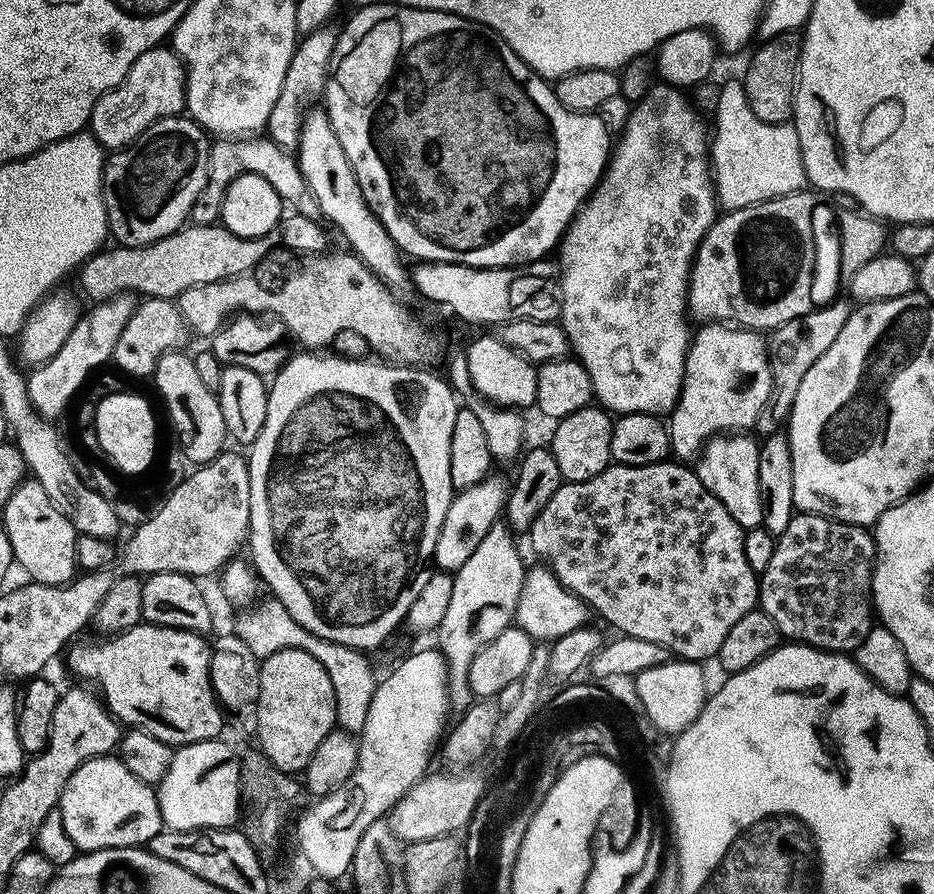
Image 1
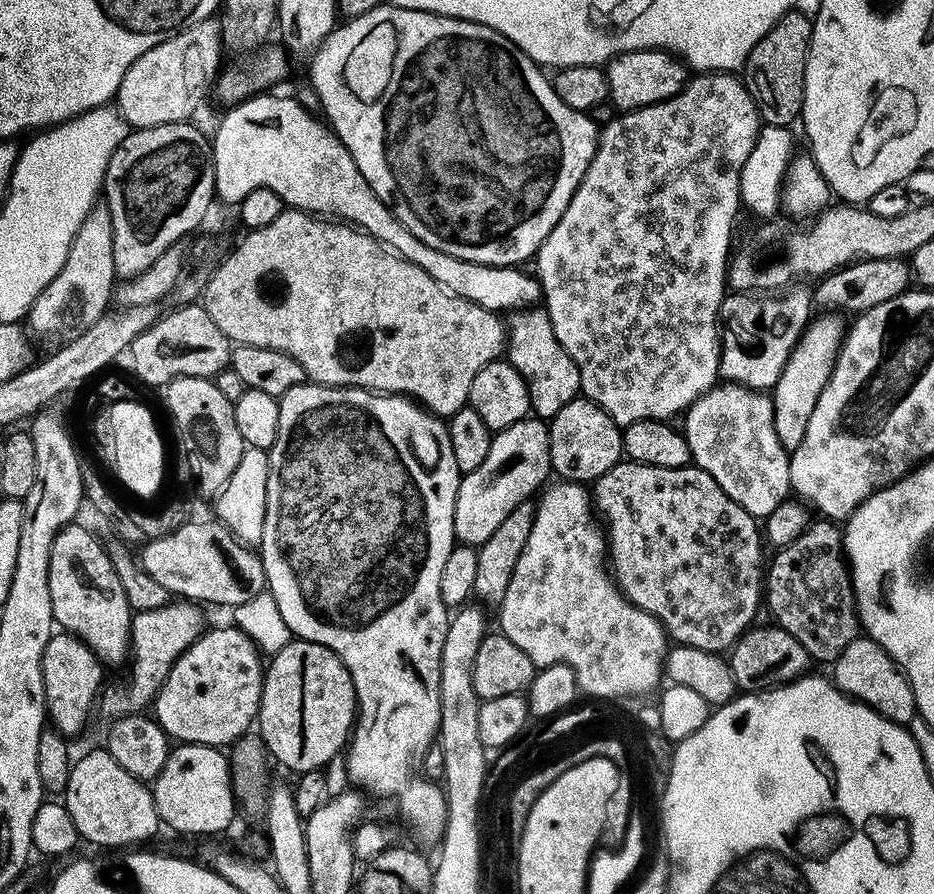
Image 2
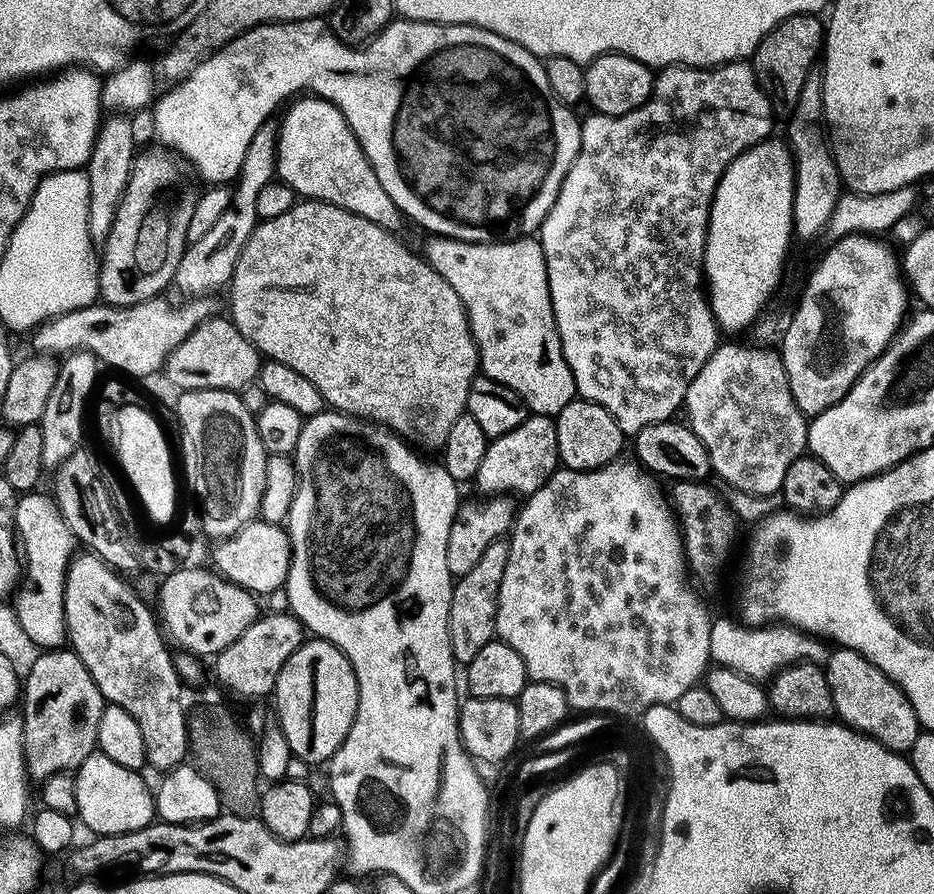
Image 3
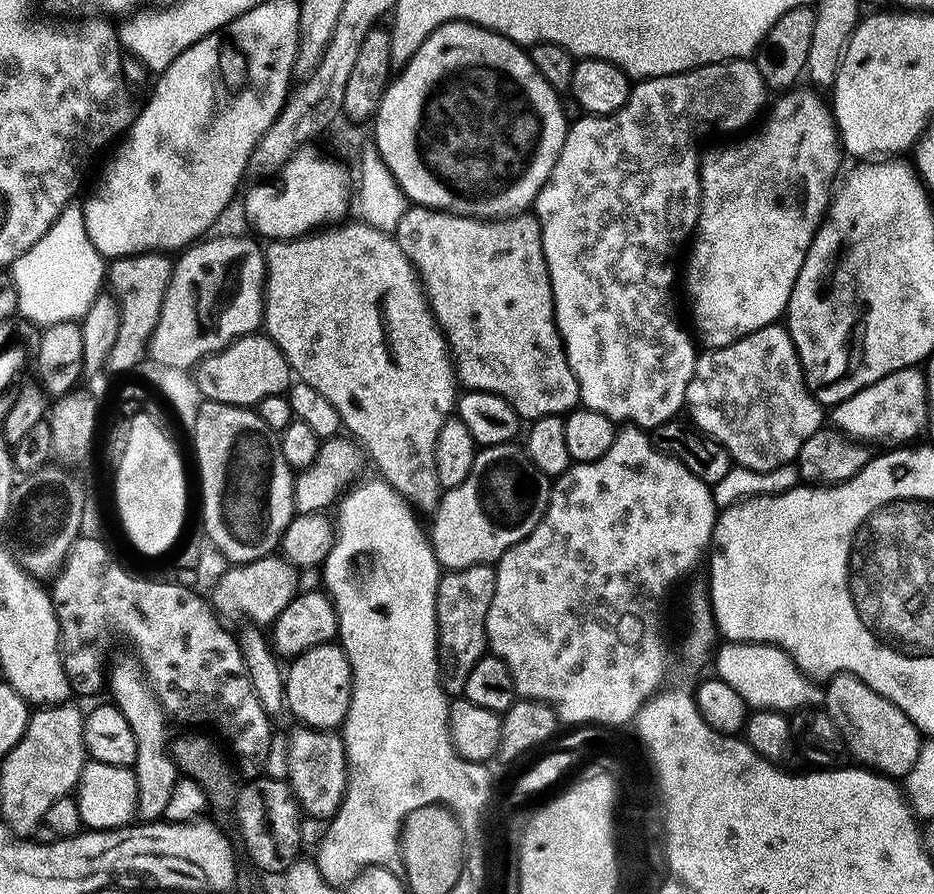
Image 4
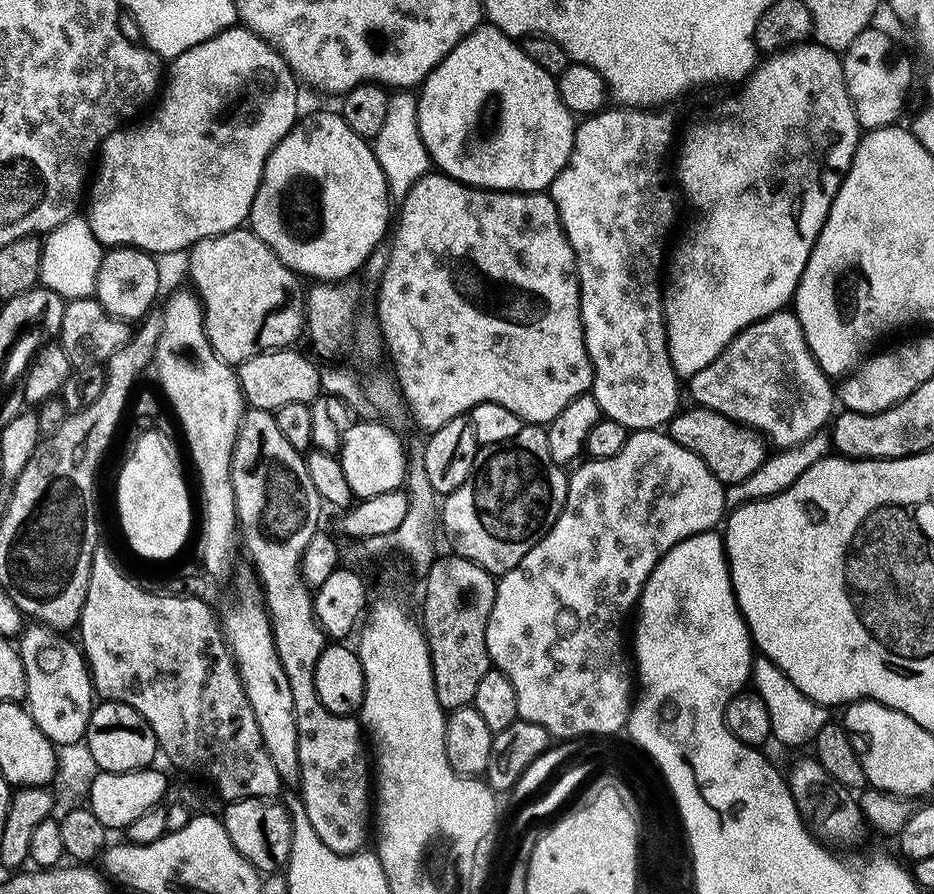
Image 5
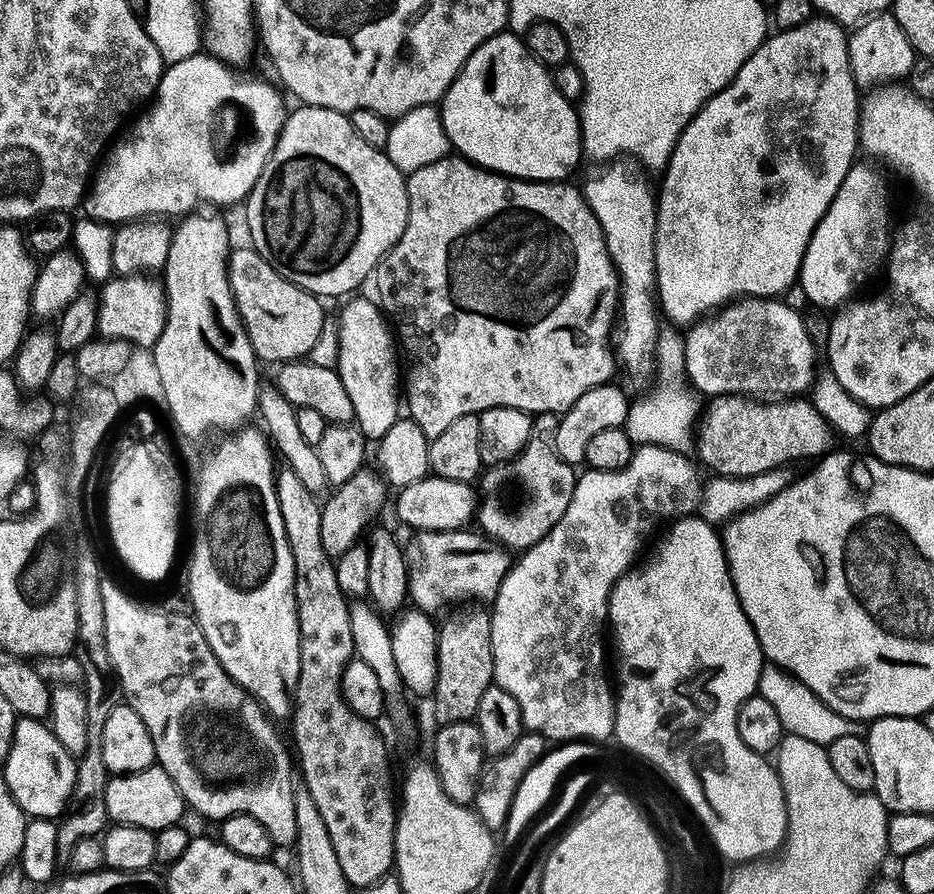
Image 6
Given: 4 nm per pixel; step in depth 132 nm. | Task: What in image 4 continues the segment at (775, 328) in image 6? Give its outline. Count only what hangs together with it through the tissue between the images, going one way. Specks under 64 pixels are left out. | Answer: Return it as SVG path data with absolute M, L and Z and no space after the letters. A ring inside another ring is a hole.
M783 323L767 324L733 344L701 351L696 357L694 374L684 399L691 423L710 438L714 438L728 451L733 465L755 472L774 470L783 464L793 463L802 450L802 442L810 438L825 423L826 412L812 396L804 380L798 350L791 334Z

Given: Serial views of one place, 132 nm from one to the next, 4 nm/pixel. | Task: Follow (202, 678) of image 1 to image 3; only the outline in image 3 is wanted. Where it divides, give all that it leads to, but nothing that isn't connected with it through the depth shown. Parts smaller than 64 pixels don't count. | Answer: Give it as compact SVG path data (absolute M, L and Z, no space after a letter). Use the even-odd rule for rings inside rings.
M291 611L271 612L257 615L253 624L246 626L226 650L214 657L216 680L228 692L236 696L245 696L252 700L255 696L271 697L276 691L276 679L290 654L298 650L306 639L306 629Z

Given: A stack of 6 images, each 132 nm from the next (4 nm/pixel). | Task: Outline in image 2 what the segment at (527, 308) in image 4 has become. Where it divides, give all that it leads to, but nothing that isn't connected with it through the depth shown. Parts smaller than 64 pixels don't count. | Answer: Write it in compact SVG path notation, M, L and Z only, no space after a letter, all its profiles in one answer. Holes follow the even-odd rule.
M533 306L527 310L520 310L511 317L510 331L506 336L506 356L516 365L520 375L528 384L528 397L532 403L531 411L540 418L551 418L566 406L566 402L577 399L580 387L580 376L576 373L576 363L562 351L556 335L552 333L552 324L548 320L548 313L543 307Z

